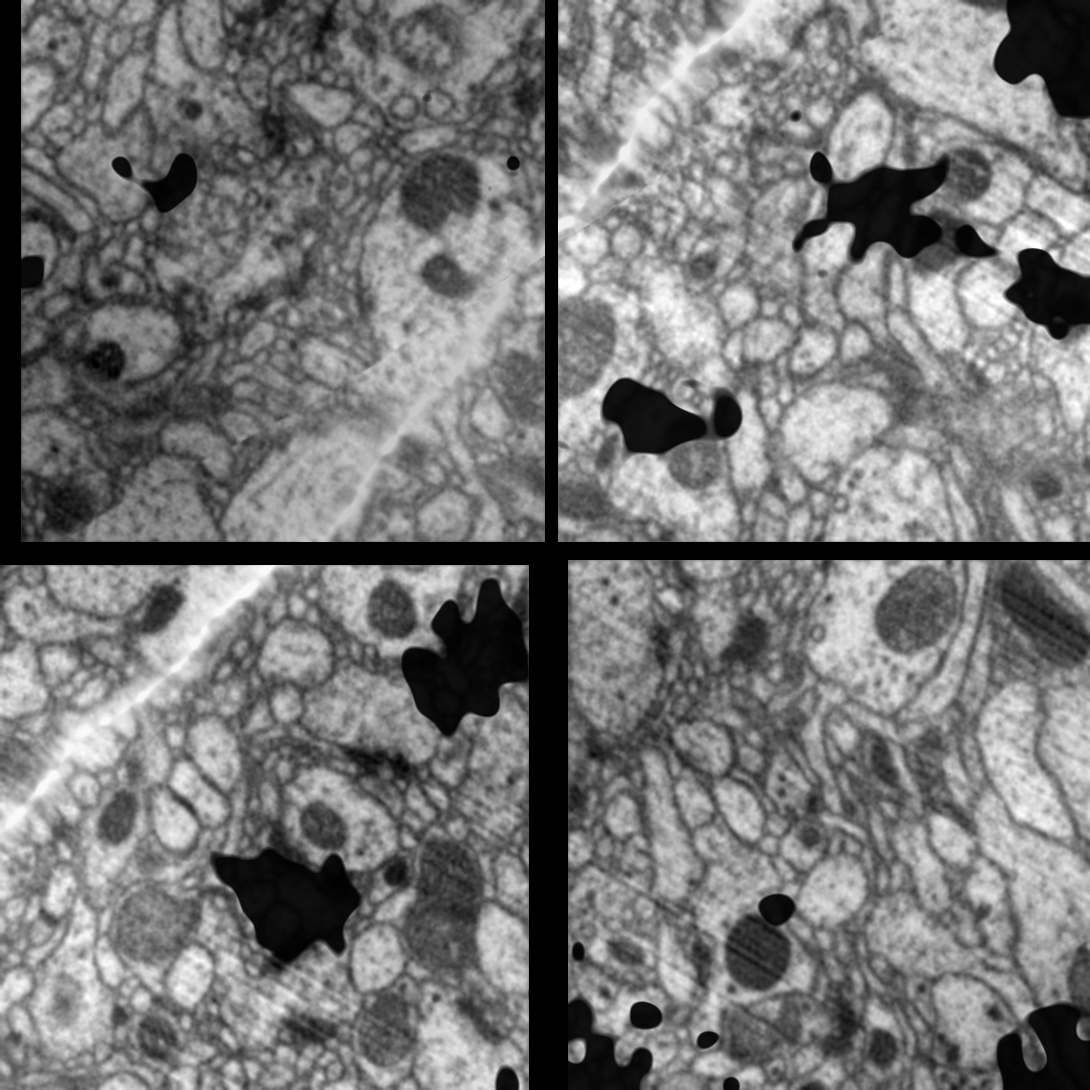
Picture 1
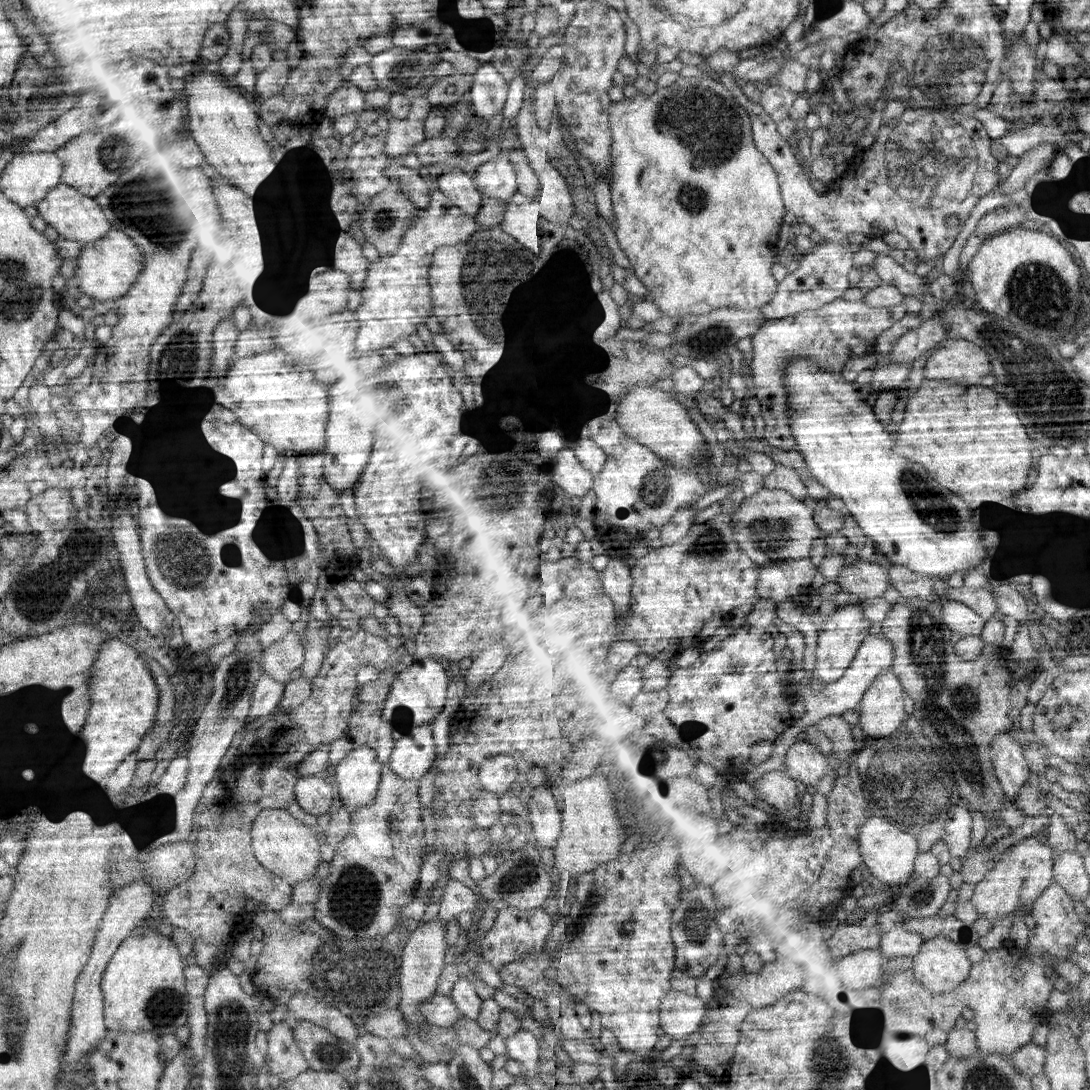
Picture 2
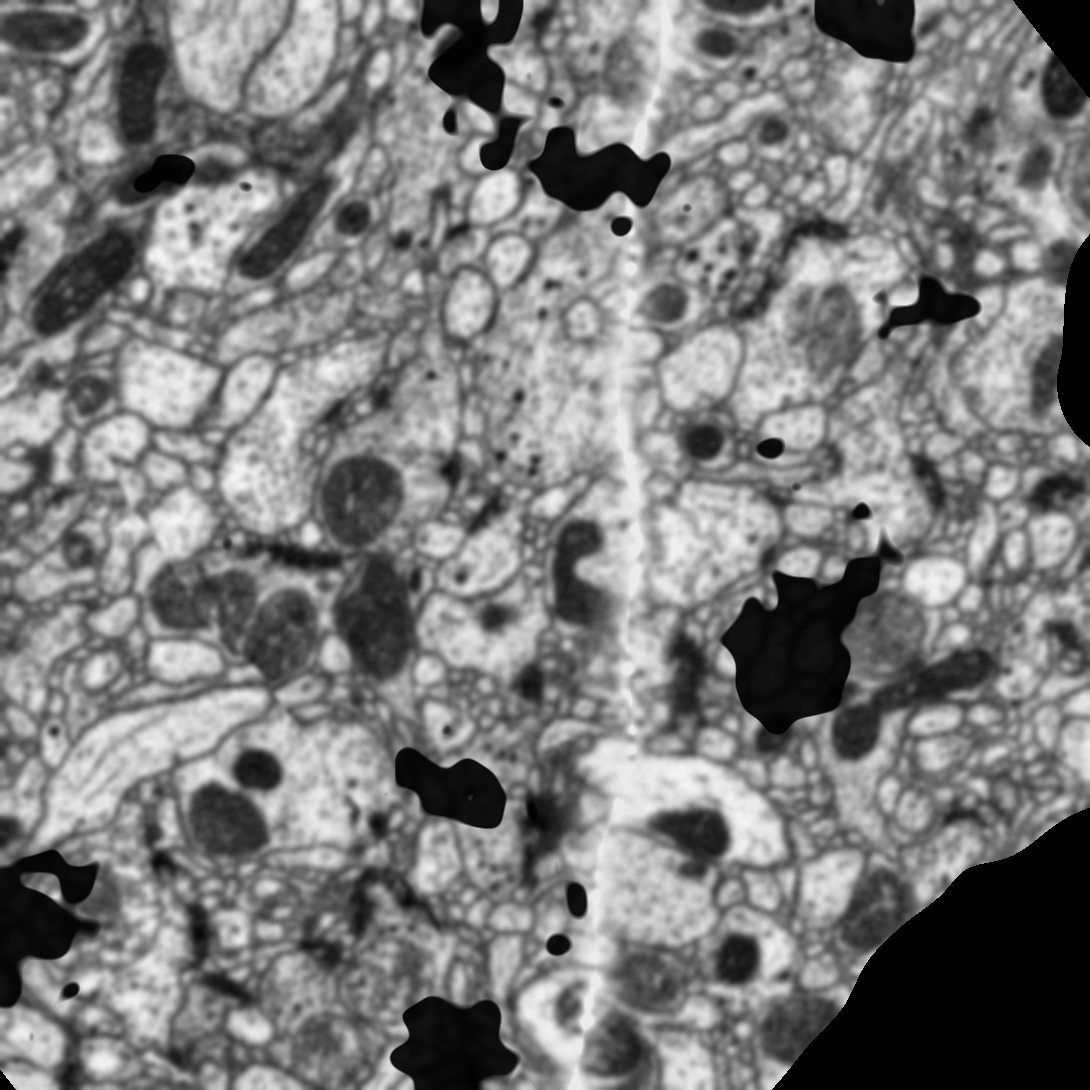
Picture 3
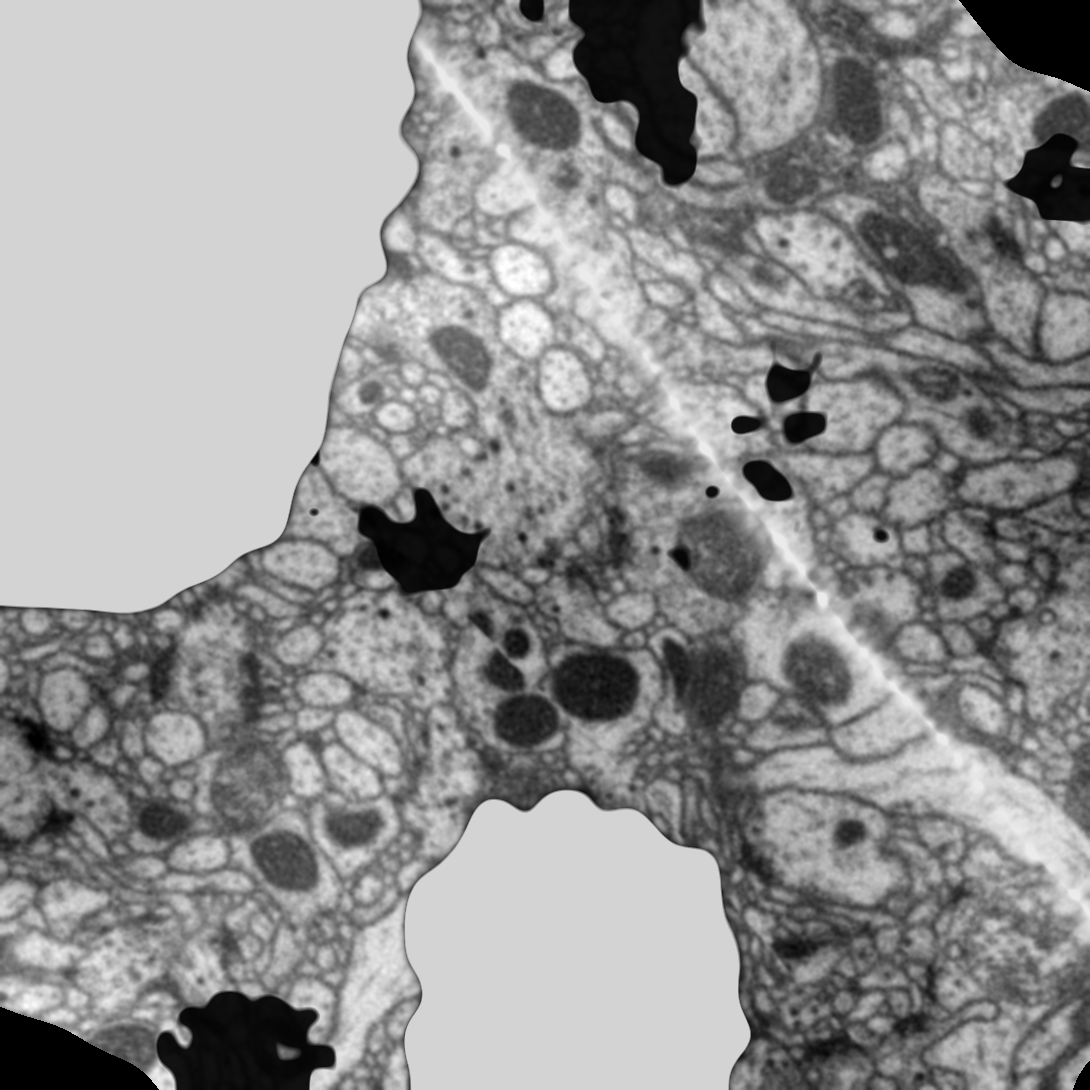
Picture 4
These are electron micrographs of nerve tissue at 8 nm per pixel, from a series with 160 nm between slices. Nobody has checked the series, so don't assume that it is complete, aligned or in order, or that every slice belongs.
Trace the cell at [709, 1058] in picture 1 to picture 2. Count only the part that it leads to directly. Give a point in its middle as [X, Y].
[440, 1011]

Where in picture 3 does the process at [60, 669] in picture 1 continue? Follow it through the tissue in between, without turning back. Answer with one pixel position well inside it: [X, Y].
[764, 892]

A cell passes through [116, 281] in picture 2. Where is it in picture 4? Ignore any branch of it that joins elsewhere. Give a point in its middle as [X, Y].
[1064, 332]

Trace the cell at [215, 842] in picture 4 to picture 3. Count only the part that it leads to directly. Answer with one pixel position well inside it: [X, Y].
[941, 716]

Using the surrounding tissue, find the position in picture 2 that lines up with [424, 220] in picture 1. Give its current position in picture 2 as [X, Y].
[707, 156]

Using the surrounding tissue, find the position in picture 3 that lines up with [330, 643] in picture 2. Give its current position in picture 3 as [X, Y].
[369, 262]

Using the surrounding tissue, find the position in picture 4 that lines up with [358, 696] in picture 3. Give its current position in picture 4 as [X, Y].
[747, 743]

